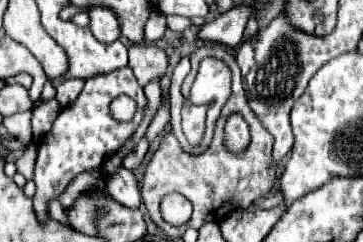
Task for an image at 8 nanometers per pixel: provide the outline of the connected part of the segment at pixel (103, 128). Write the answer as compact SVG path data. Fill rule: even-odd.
M130 67L112 71L108 75L98 75L86 81L78 99L62 109L62 113L54 121L54 127L38 143L38 159L34 169L34 183L36 183L34 209L38 211L40 219L48 217L46 211L48 199L56 199L78 173L84 173L92 167L102 167L122 147L122 143L136 131L138 123L142 121L144 105L146 97ZM118 95L128 95L136 101L136 115L132 121L116 121L112 117L110 103Z

